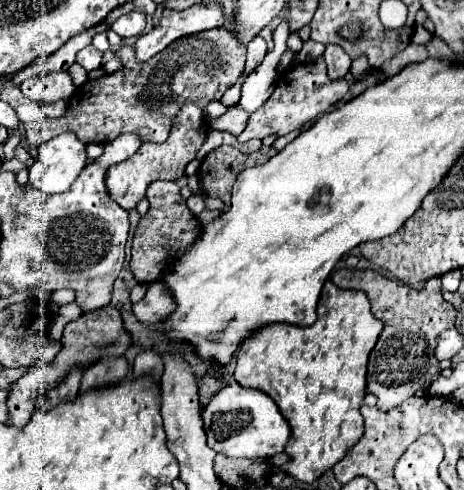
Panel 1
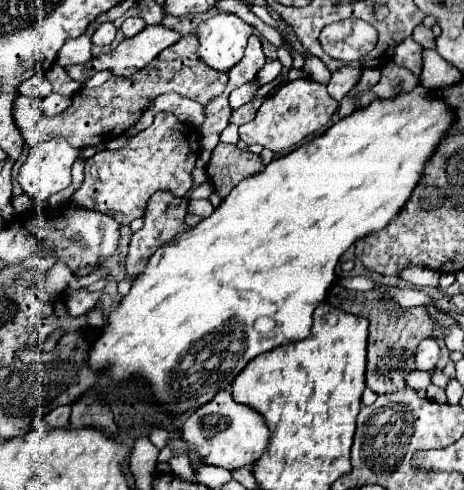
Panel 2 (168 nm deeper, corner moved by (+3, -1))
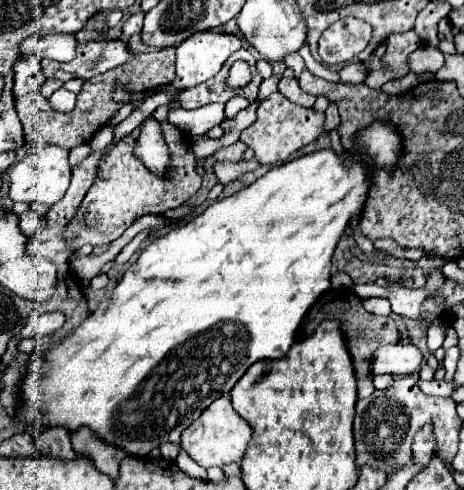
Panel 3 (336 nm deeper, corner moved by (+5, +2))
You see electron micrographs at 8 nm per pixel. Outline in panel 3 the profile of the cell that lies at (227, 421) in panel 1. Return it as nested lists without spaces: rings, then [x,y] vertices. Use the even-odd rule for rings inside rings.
[[[223,396],[219,400],[215,400],[187,430],[183,430],[181,434],[181,448],[203,468],[211,468],[211,466],[225,466],[231,462],[241,462],[243,460],[243,452],[247,450],[249,442],[251,442],[253,430],[249,428],[249,424],[233,410],[231,406],[231,398]]]

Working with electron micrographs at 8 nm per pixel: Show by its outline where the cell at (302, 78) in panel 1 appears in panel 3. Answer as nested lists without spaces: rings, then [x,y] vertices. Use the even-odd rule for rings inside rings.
[[[275,92],[267,100],[263,100],[263,104],[259,106],[257,120],[241,132],[241,142],[253,148],[255,158],[261,164],[273,166],[273,164],[287,162],[291,154],[295,154],[305,144],[313,142],[323,132],[323,126],[325,126],[325,112],[317,112],[315,108],[299,106],[287,100],[281,92]]]

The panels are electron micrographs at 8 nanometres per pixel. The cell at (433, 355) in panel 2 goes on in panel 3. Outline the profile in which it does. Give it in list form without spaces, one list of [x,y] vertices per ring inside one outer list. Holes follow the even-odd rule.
[[[399,342],[399,344],[387,344],[375,352],[375,362],[371,366],[371,372],[377,374],[413,374],[423,364],[423,354],[417,346],[411,342]]]

